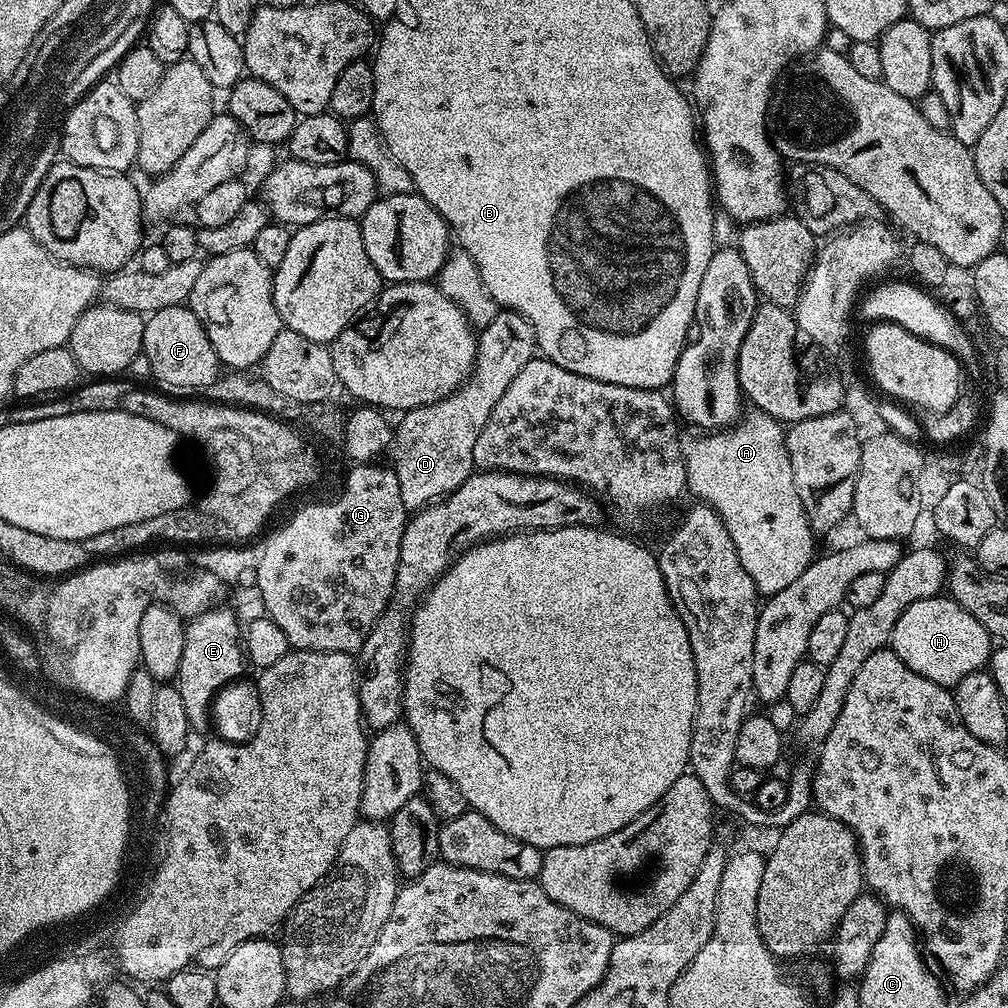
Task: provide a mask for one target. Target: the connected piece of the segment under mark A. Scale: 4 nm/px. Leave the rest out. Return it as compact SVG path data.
M752 410L749 413L748 417L745 415L735 426L729 427L719 434L700 434L697 440L685 439L683 441L684 465L686 466L686 478L688 479L686 488L689 493L692 491L696 495L695 499L697 501L708 504L720 515L726 530L730 530L730 542L734 542L734 550L738 550L738 558L742 562L746 574L750 574L757 593L771 594L778 590L786 590L786 586L790 586L790 582L794 582L794 578L798 578L798 574L802 574L802 570L806 570L806 566L812 563L814 559L814 551L812 552L814 533L811 522L806 518L802 498L798 498L798 490L794 486L794 470L790 470L790 454L786 450L785 425L781 424L779 420L775 420L773 416L768 416L759 410Z

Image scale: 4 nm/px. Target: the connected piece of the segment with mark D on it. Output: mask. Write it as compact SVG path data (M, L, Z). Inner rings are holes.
M497 311L496 317L486 327L479 329L476 343L476 364L472 367L472 375L446 398L426 406L412 408L401 415L401 422L397 423L393 435L394 462L392 462L392 469L398 478L404 508L410 512L417 512L448 496L468 476L472 475L475 469L474 445L483 427L486 426L487 419L490 418L490 412L499 398L502 398L502 394L506 392L510 382L514 378L518 378L518 370L522 370L522 366L526 366L526 362L533 360L537 352L536 335L530 321L517 312Z

